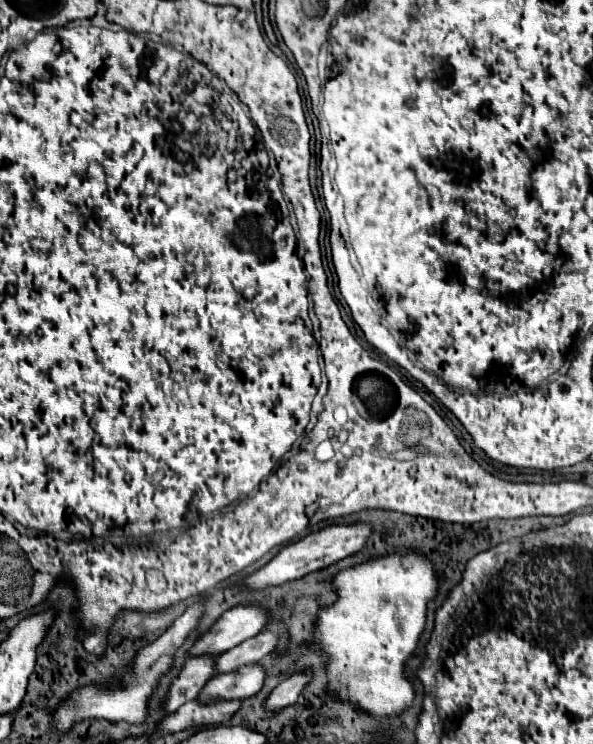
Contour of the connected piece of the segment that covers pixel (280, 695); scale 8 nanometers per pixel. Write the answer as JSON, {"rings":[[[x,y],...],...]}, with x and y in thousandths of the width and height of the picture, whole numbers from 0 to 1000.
{"rings":[[[494,906],[484,914],[477,914],[470,922],[460,925],[454,938],[447,941],[447,954],[450,957],[467,957],[481,949],[494,949],[511,927],[511,922],[524,914],[524,906]]]}

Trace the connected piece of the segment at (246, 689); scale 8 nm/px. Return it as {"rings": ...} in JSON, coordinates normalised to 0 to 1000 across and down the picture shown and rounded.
{"rings":[[[417,892],[400,903],[356,911],[332,941],[413,941],[430,935],[447,914],[440,892]]]}

